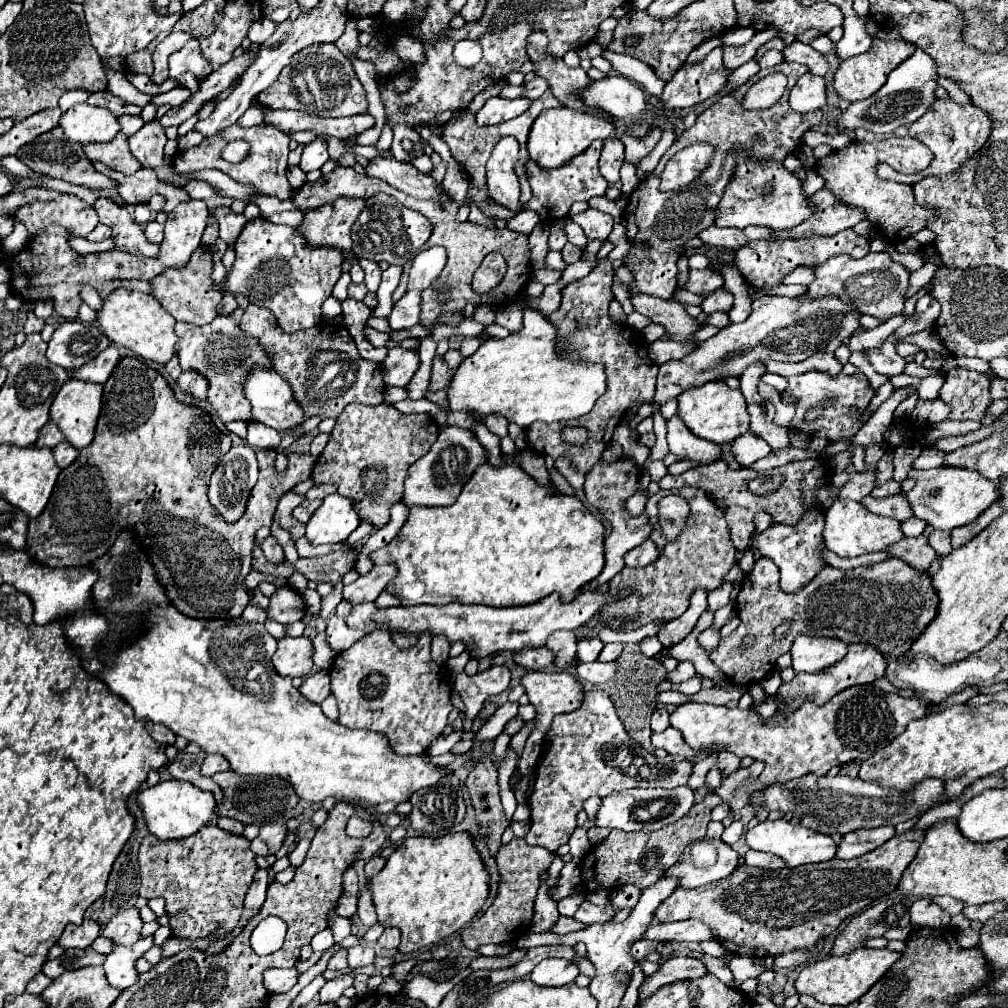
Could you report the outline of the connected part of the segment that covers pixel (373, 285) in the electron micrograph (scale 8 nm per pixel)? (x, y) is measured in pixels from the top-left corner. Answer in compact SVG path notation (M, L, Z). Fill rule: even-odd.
M358 259L358 263L360 263L360 267L362 267L362 269L364 269L364 273L366 273L364 283L366 283L368 291L376 291L376 289L378 289L378 285L380 285L382 269L378 267L378 263L374 263L374 261L370 261L370 259Z

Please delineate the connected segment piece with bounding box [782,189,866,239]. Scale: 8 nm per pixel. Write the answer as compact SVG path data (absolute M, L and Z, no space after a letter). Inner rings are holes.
M828 189L818 191L814 195L814 201L818 201L818 213L810 217L810 221L804 221L802 225L790 231L782 231L782 239L798 239L798 237L814 235L814 233L830 235L844 229L852 229L854 225L866 219L866 213L862 209L844 205Z

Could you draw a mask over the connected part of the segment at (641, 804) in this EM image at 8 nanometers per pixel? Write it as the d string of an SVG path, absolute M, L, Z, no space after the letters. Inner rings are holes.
M686 785L668 791L666 789L626 789L604 797L596 817L588 819L584 823L584 828L608 827L620 831L658 831L664 825L682 819L692 805L694 805L694 791Z

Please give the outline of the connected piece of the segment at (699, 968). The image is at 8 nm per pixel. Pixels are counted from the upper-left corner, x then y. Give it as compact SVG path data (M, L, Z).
M670 957L664 965L660 965L660 969L648 977L644 977L640 989L638 989L638 999L646 999L650 997L658 987L666 985L666 983L674 983L674 981L682 981L682 979L696 979L706 975L706 967L700 959L694 957Z

